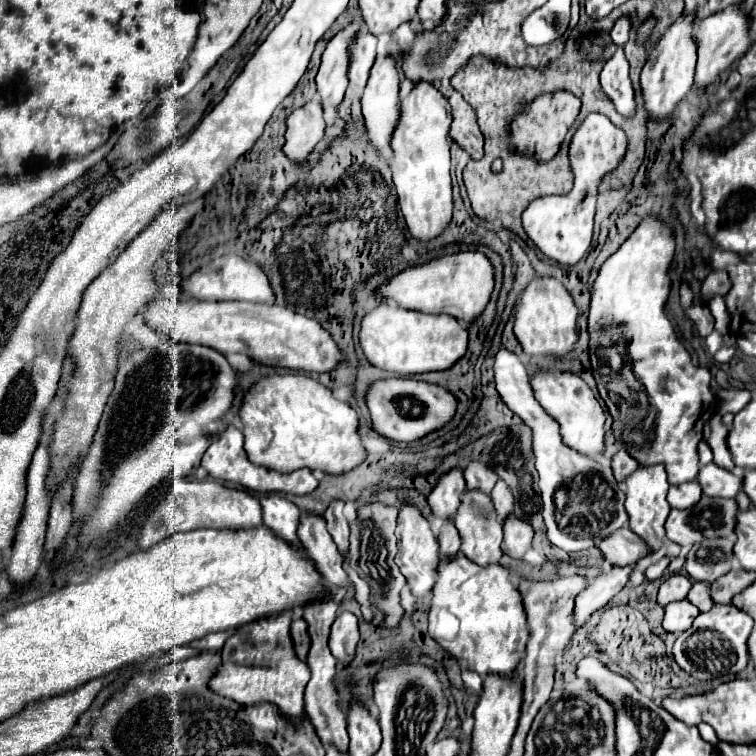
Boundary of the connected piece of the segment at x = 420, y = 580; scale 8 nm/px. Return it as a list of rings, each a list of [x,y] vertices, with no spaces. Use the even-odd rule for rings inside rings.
[[[402,502],[400,506],[396,536],[398,536],[396,564],[400,572],[406,576],[412,592],[416,596],[432,594],[432,586],[436,582],[436,568],[438,568],[438,536],[432,532],[430,522],[422,516],[422,512],[410,502]]]

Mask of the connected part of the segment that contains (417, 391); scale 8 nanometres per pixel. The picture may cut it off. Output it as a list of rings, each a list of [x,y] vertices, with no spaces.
[[[386,378],[378,380],[366,392],[366,406],[372,418],[372,430],[388,440],[414,442],[432,430],[438,430],[452,420],[456,412],[456,398],[442,386],[428,384],[414,378]]]

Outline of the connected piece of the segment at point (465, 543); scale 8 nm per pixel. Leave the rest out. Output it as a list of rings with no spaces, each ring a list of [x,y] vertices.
[[[468,490],[462,496],[460,508],[456,512],[456,528],[460,530],[462,536],[462,546],[460,550],[474,560],[480,566],[488,566],[488,564],[496,564],[502,558],[502,550],[500,550],[500,542],[502,542],[502,520],[494,510],[494,502],[492,496],[484,494],[482,490]]]

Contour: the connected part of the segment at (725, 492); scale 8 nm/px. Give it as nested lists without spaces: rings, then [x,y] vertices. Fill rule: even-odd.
[[[706,464],[700,468],[698,484],[704,494],[712,498],[734,498],[742,490],[742,478],[716,464]]]

